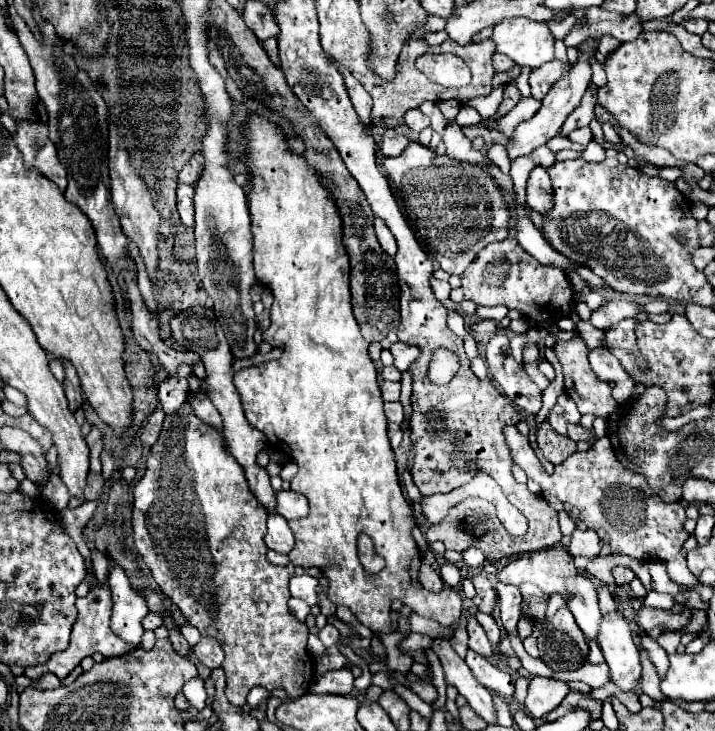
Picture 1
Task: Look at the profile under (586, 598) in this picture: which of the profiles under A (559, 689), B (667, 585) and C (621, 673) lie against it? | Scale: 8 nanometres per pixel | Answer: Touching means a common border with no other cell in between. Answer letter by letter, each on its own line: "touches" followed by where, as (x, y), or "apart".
A: apart
B: apart
C: touches (598, 627)

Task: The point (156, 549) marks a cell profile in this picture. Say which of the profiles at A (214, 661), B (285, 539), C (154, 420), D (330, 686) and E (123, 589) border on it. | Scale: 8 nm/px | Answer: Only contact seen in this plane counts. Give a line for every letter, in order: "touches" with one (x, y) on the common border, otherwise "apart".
A: touches (221, 646)
B: touches (265, 531)
C: touches (159, 434)
D: touches (311, 683)
E: apart

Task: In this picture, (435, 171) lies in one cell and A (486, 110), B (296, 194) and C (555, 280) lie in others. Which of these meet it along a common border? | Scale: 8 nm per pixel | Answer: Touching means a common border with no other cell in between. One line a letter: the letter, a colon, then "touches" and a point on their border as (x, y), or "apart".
A: apart
B: apart
C: touches (481, 249)

